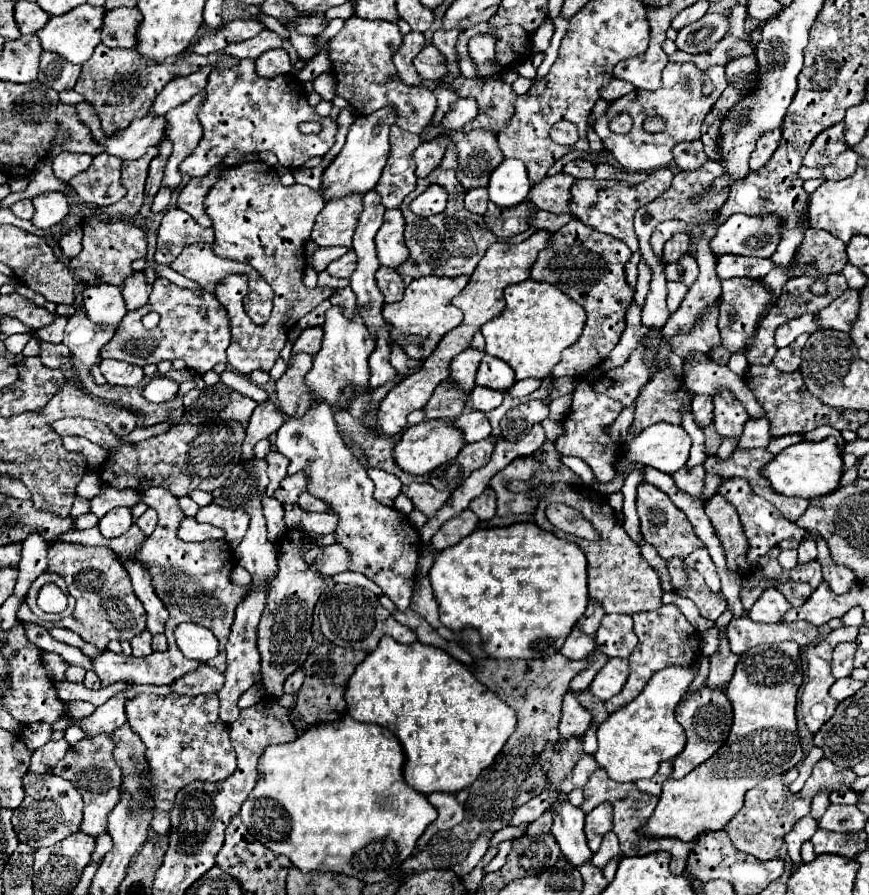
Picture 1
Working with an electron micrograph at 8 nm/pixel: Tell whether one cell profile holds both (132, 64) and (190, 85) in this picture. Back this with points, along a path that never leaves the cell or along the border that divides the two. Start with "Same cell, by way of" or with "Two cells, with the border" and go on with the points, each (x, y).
Two cells, with the border (149, 113), (151, 104), (171, 80), (189, 76), (189, 74), (194, 74), (196, 71), (206, 67), (212, 67), (212, 69)

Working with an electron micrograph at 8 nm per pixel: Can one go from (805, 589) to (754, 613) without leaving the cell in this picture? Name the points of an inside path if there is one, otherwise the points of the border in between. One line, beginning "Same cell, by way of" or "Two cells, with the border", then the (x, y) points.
Two cells, with the border (773, 586), (777, 588), (779, 592), (783, 593), (783, 596), (785, 596), (785, 598), (789, 601), (789, 604), (791, 604), (792, 607)

